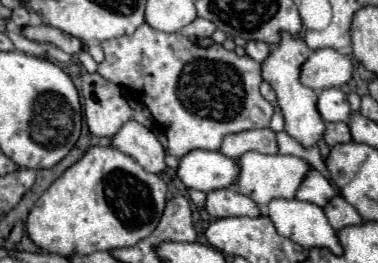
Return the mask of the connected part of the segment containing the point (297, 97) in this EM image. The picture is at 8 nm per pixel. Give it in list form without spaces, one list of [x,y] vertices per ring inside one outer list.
[[[280,32],[280,42],[272,46],[268,58],[262,62],[262,78],[274,88],[274,92],[278,96],[278,104],[280,104],[284,120],[286,120],[284,130],[292,138],[302,142],[304,146],[316,144],[324,134],[324,120],[316,110],[316,98],[318,96],[312,88],[302,86],[300,80],[298,80],[300,66],[304,64],[304,60],[308,56],[310,56],[310,48],[306,46],[302,36],[290,36],[288,32]]]

